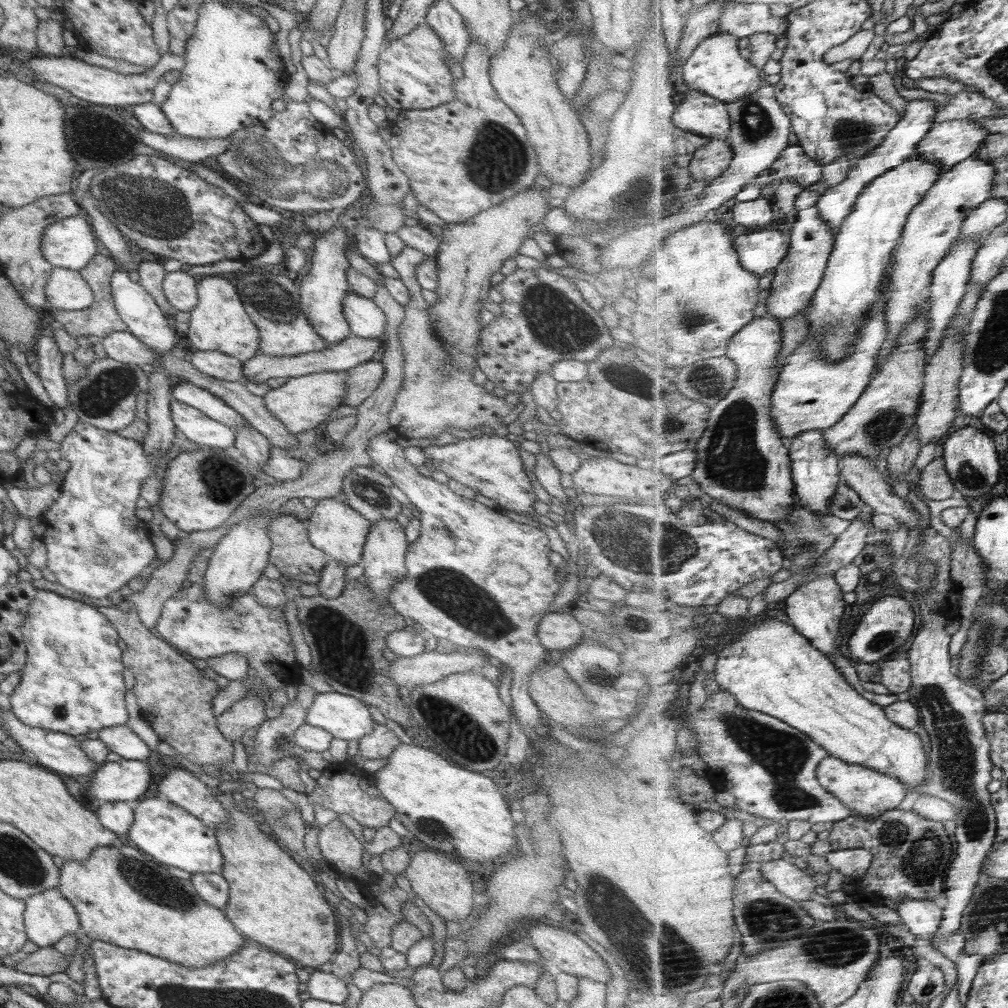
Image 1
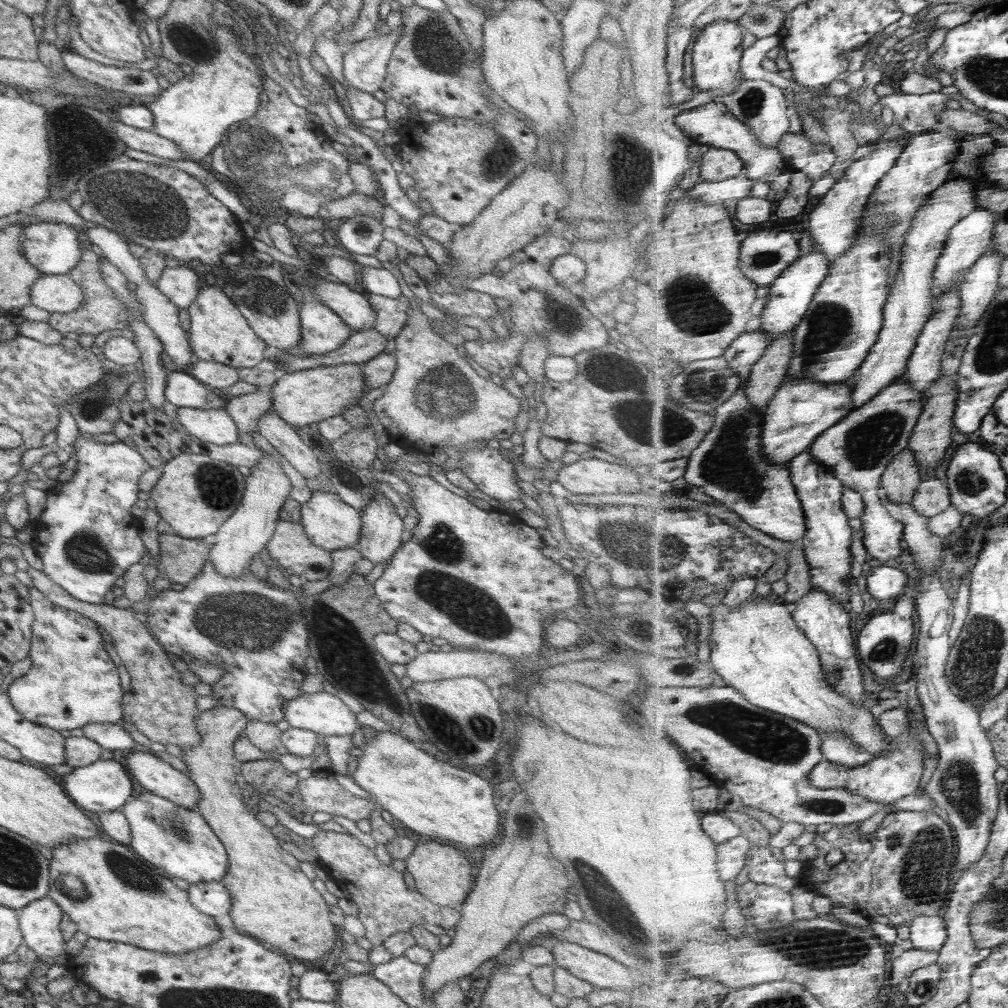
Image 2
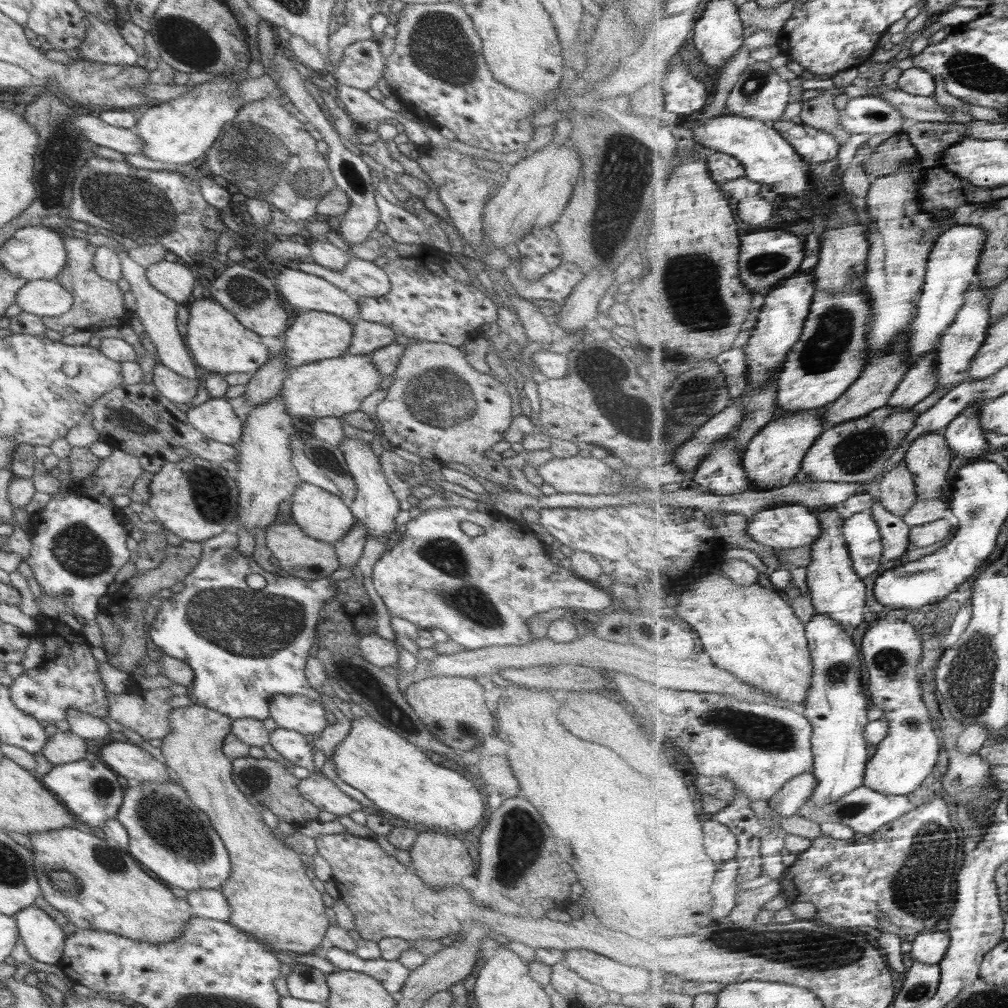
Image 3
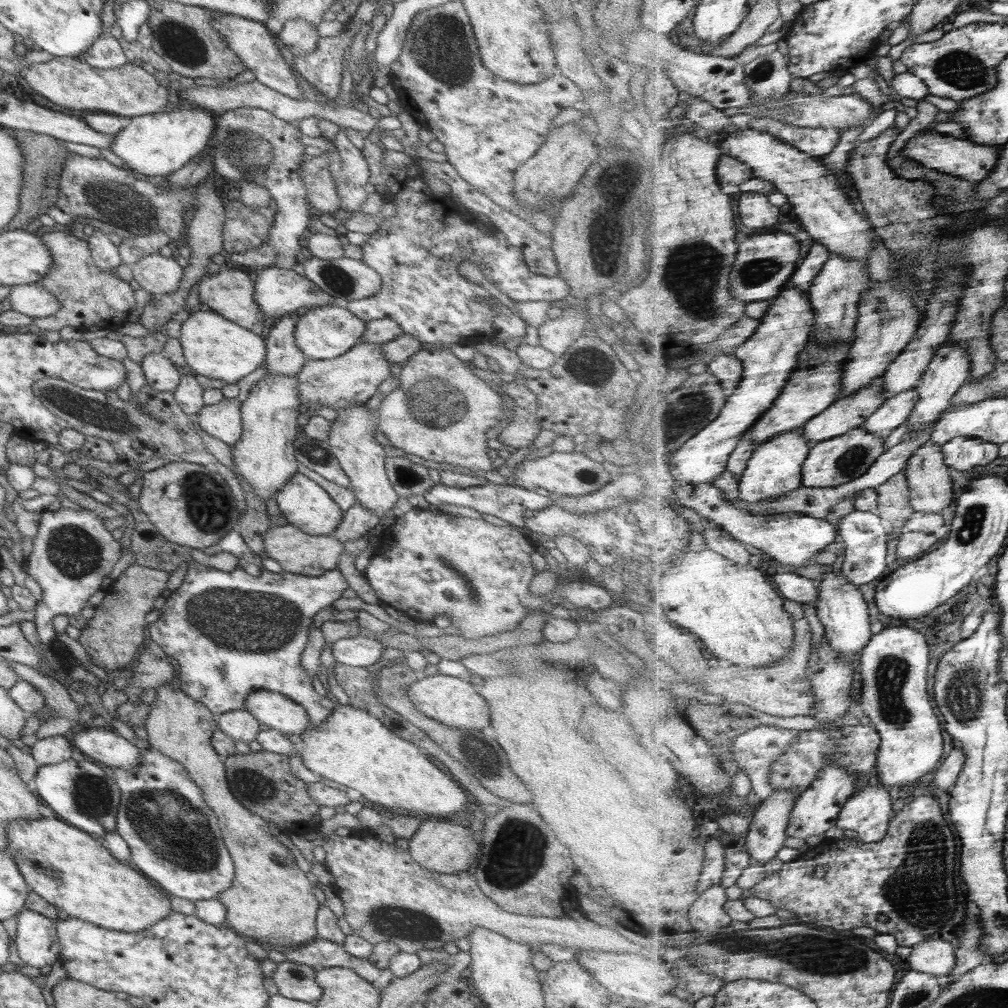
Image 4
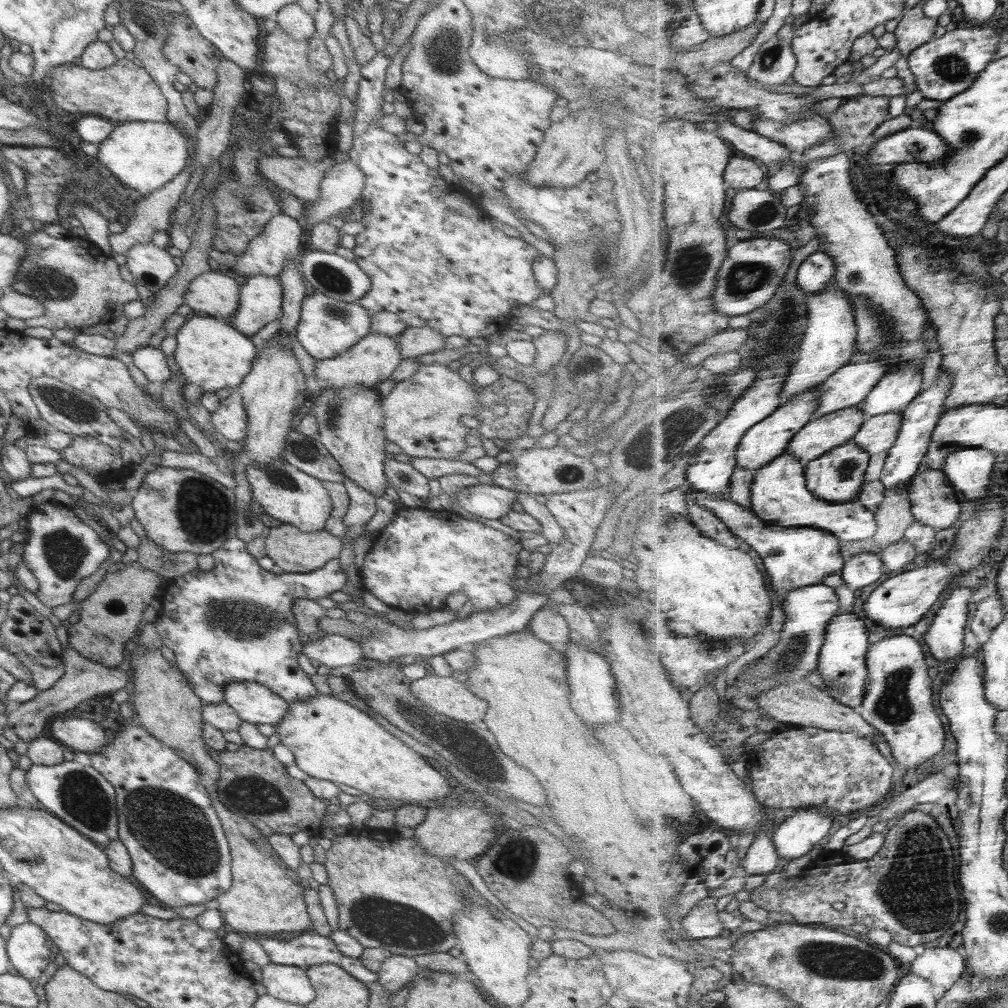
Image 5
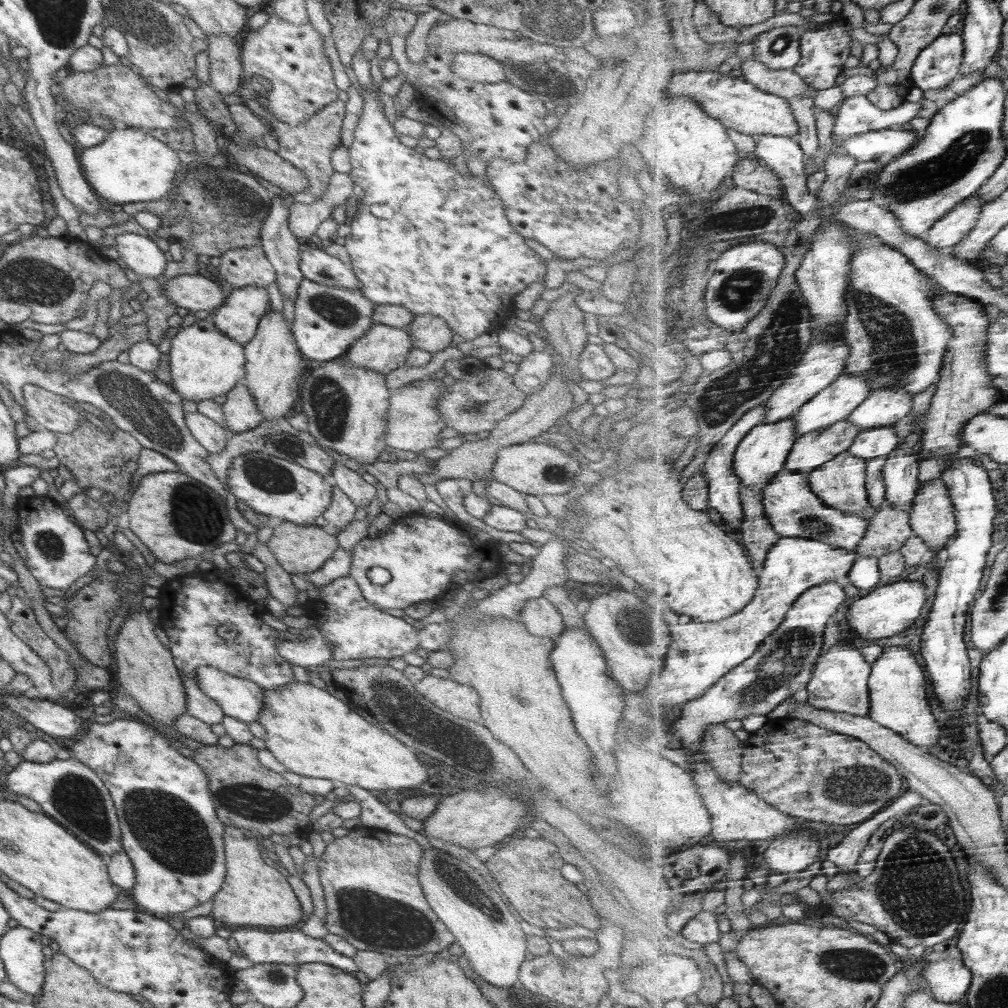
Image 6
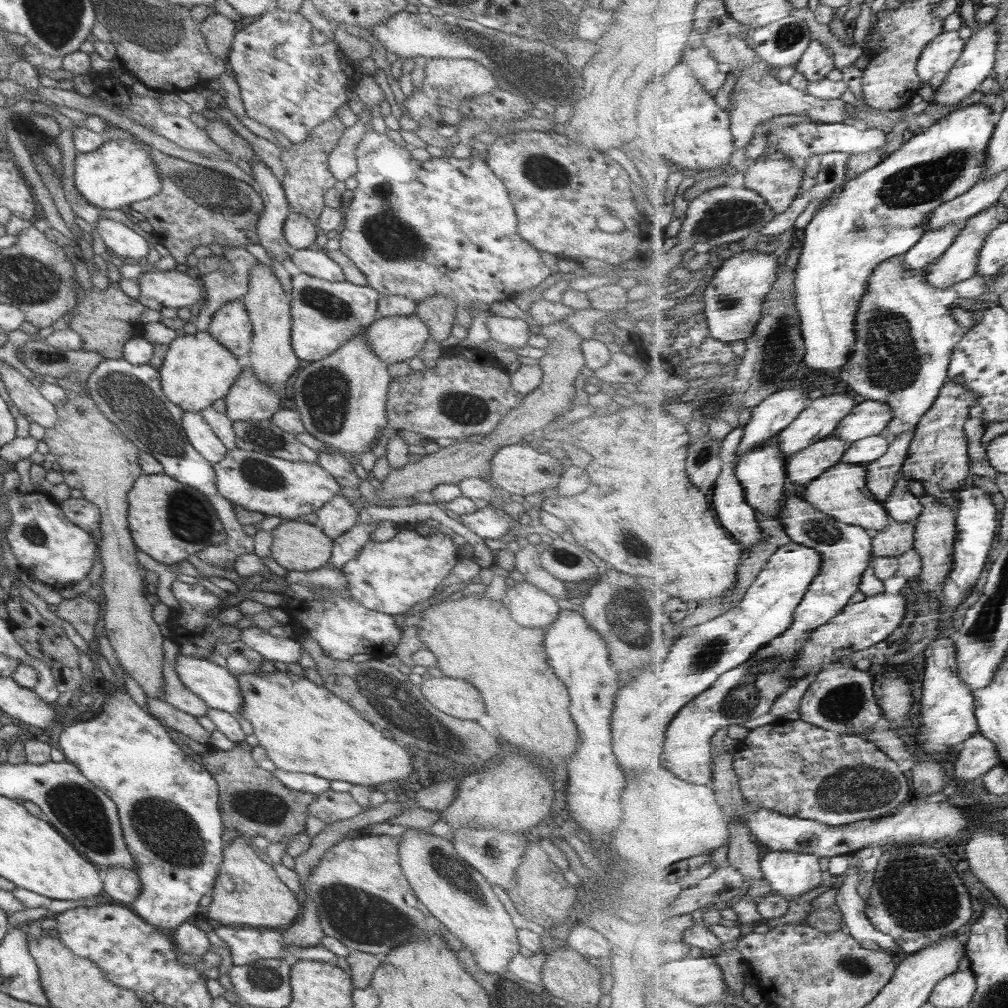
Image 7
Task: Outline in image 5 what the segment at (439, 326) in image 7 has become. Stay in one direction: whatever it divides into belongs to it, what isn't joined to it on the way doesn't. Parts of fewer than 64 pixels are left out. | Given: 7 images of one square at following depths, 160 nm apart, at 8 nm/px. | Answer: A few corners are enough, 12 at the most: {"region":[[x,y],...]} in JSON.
{"region":[[429,326],[405,327],[395,339],[402,359],[445,347]]}

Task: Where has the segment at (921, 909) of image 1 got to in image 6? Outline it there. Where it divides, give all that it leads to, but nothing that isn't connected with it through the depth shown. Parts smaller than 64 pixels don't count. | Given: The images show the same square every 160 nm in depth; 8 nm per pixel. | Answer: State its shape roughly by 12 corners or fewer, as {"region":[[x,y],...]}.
{"region":[[962,959],[931,961],[924,968],[938,1001],[960,1003],[972,983]]}

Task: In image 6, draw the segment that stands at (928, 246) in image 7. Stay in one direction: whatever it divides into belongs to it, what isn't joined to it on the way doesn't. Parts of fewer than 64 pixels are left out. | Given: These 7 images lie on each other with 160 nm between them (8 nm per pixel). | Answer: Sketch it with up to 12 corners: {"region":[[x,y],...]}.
{"region":[[965,199],[925,240],[952,250],[977,227],[985,204]]}

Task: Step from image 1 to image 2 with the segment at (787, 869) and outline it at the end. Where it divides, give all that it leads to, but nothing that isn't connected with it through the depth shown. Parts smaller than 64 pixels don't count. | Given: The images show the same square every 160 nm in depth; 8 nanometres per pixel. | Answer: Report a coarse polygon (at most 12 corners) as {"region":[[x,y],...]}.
{"region":[[752,845],[748,878],[792,892],[799,876],[787,876],[771,850]]}

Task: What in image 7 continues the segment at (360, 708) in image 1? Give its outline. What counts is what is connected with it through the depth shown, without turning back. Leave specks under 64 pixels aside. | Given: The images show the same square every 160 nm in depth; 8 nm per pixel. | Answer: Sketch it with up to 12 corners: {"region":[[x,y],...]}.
{"region":[[178,654],[181,684],[209,709],[241,715],[236,676]]}

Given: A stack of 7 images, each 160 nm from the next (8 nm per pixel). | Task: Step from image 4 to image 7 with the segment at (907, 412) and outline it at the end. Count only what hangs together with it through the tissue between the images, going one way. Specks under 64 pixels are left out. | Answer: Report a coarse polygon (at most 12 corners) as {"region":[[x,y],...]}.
{"region":[[885,434],[852,442],[843,461],[868,465],[890,447]]}

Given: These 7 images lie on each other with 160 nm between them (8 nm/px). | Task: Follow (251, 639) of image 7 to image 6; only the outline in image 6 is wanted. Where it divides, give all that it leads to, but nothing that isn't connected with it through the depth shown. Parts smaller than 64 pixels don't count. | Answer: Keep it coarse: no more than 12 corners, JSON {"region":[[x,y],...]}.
{"region":[[323,636],[283,641],[275,648],[290,665],[329,664],[332,649]]}

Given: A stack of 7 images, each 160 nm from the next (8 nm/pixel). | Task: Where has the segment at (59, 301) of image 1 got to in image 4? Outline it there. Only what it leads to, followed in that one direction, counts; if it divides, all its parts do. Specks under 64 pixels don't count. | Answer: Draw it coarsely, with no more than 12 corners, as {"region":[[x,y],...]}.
{"region":[[37,283],[11,287],[11,310],[51,316],[58,300]]}

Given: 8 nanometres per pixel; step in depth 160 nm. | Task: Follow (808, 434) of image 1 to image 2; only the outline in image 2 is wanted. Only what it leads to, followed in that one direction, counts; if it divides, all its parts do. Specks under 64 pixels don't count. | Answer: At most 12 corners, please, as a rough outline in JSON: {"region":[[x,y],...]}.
{"region":[[810,449],[788,467],[806,514],[811,583],[844,605],[853,526],[845,485]]}

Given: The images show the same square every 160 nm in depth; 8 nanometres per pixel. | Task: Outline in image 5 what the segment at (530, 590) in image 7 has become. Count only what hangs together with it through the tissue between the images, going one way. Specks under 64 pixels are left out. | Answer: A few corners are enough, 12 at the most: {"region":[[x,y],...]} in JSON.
{"region":[[551,608],[535,611],[527,631],[547,645],[567,645],[565,619]]}

